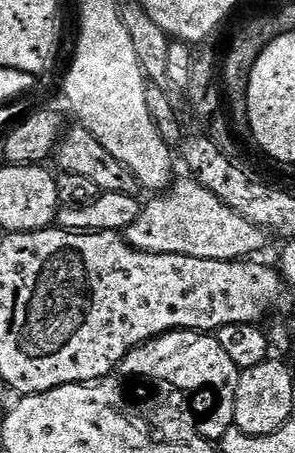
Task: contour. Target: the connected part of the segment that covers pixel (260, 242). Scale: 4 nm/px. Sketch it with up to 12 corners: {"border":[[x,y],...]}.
{"border":[[193,176],[125,230],[149,254],[237,262],[267,231]]}

